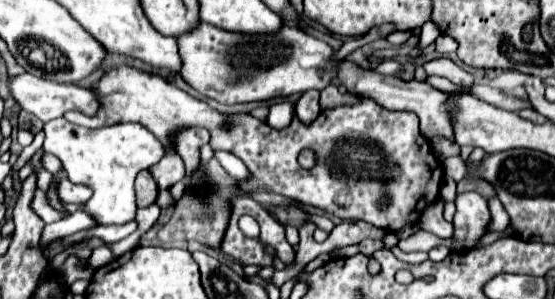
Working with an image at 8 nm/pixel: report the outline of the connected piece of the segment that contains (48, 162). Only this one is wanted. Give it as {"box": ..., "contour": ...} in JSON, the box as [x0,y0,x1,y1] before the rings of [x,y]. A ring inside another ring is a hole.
{"box":[41,152,63,174],"contour":[[[43,152],[43,156],[41,156],[41,164],[43,164],[43,168],[45,168],[45,170],[49,170],[51,174],[63,172],[63,168],[61,168],[61,162],[59,162],[59,160],[57,160],[57,156],[53,156],[53,154],[47,154],[47,152]]]}

